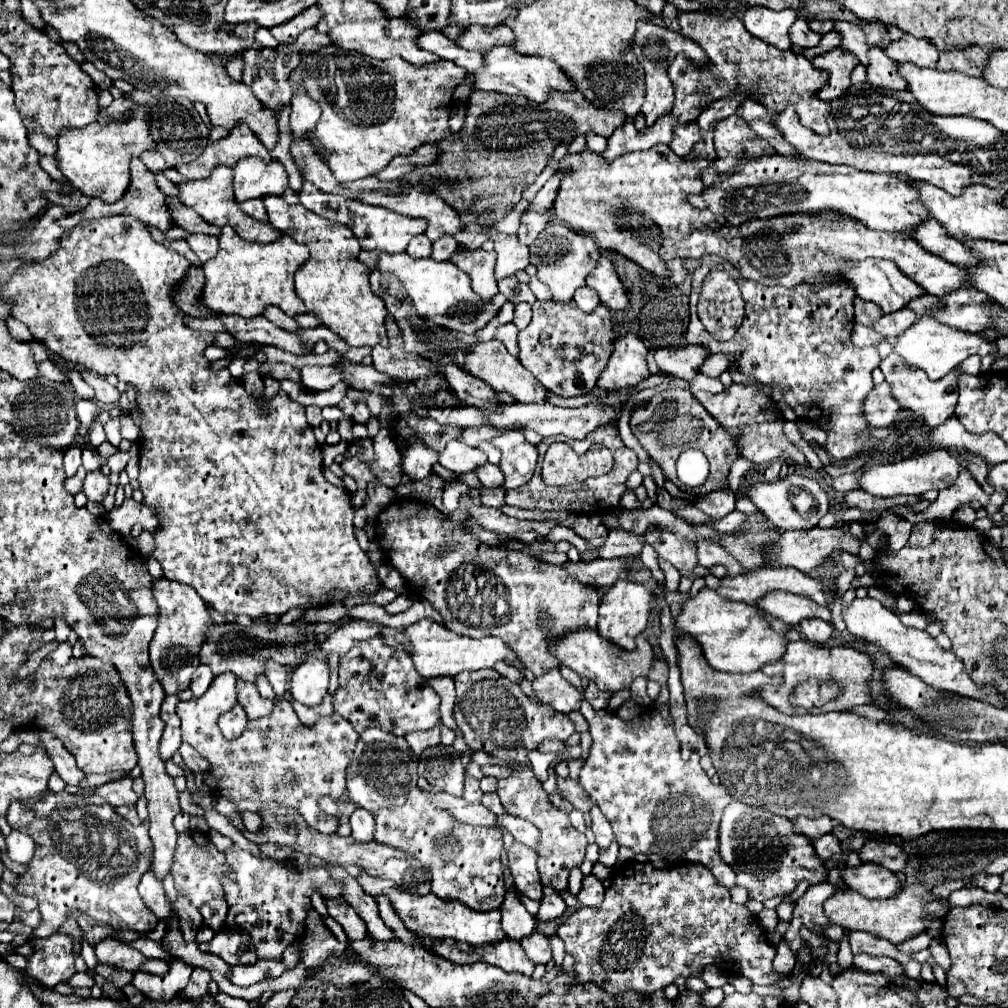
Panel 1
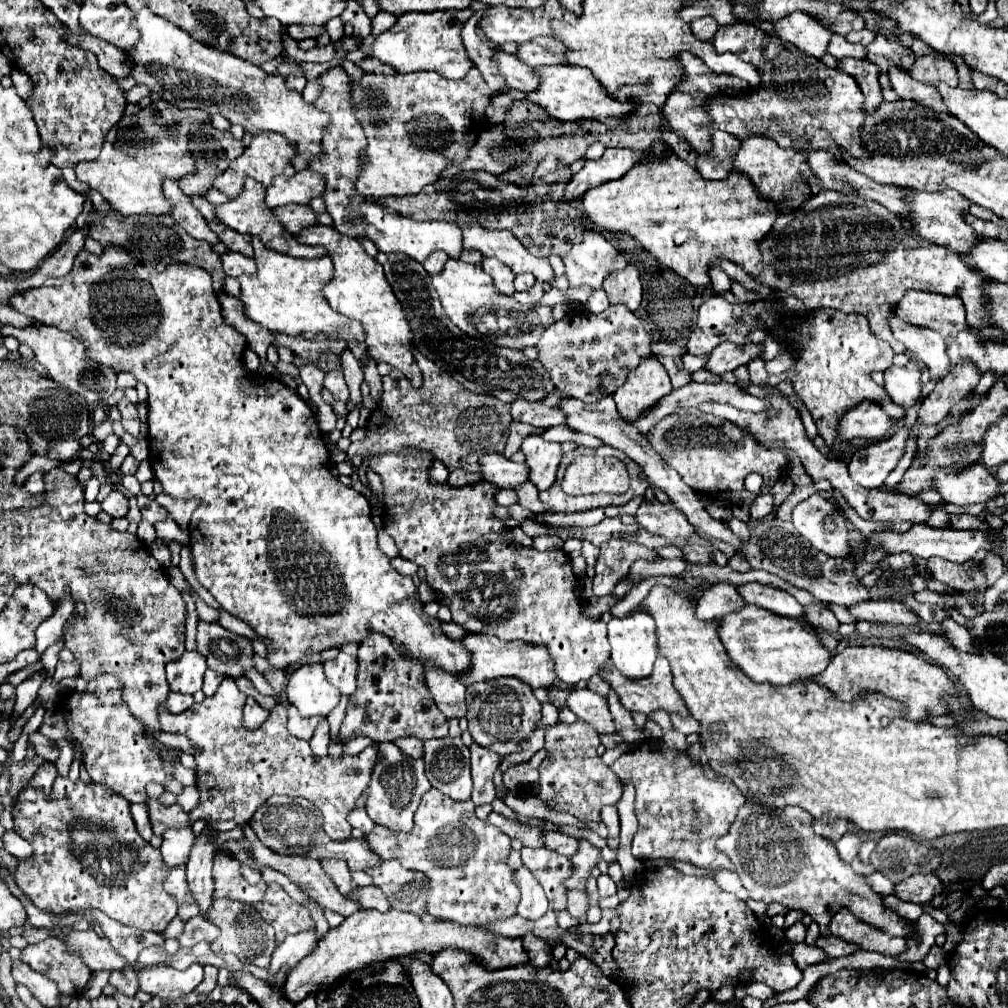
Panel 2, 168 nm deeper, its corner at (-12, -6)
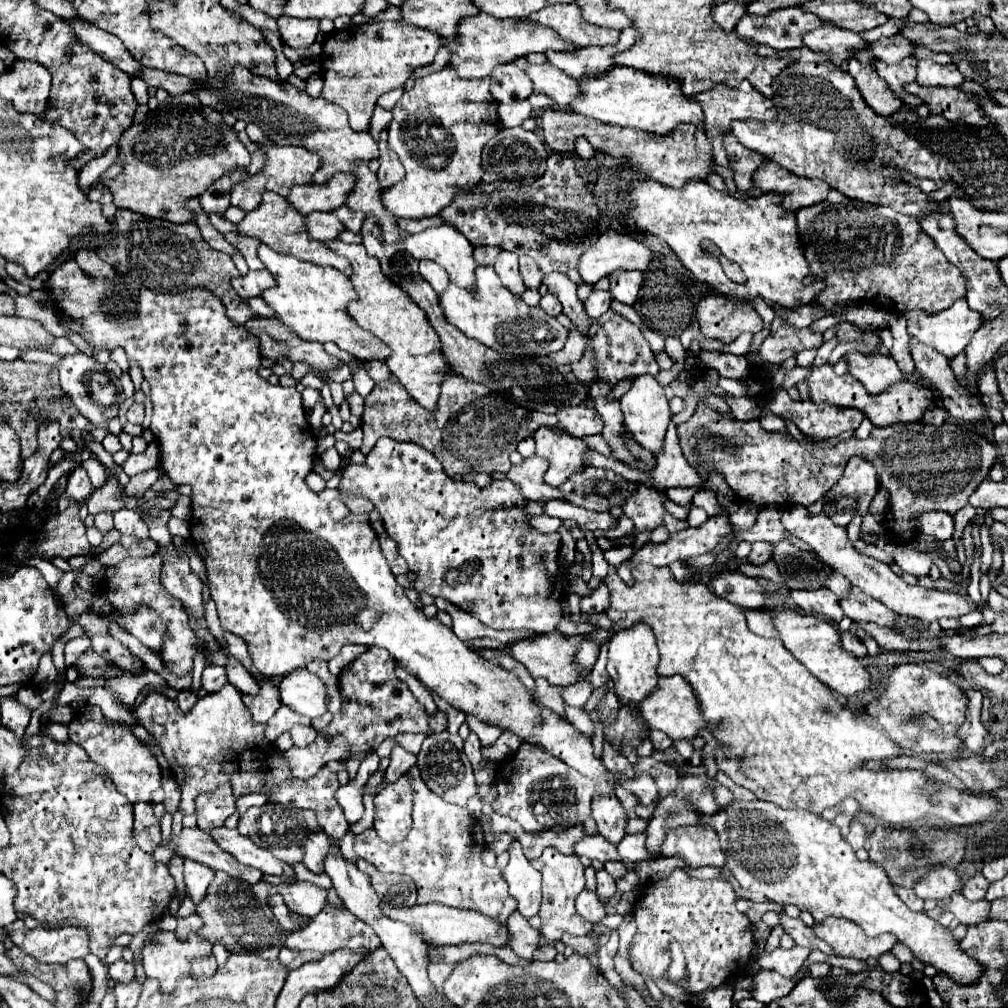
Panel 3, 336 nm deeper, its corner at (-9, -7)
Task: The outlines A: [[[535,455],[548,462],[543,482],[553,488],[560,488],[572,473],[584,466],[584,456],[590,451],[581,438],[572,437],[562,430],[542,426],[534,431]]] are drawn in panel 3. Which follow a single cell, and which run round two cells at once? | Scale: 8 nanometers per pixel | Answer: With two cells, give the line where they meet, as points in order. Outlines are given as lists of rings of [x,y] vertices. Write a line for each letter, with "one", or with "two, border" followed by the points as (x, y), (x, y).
A: one

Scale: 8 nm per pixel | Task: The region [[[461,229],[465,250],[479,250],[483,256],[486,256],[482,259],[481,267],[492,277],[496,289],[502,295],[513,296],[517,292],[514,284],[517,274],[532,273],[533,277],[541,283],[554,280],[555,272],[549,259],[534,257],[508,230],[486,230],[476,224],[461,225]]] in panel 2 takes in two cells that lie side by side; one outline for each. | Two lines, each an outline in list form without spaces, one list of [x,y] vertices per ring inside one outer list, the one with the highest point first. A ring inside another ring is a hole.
[[[476,224],[461,225],[461,229],[465,250],[479,250],[483,256],[496,257],[516,275],[532,273],[541,283],[554,280],[549,259],[534,257],[508,230],[486,230]]]
[[[486,257],[482,259],[481,267],[485,273],[492,277],[496,289],[502,295],[513,296],[517,292],[514,284],[517,275],[507,264],[504,264],[496,257]]]

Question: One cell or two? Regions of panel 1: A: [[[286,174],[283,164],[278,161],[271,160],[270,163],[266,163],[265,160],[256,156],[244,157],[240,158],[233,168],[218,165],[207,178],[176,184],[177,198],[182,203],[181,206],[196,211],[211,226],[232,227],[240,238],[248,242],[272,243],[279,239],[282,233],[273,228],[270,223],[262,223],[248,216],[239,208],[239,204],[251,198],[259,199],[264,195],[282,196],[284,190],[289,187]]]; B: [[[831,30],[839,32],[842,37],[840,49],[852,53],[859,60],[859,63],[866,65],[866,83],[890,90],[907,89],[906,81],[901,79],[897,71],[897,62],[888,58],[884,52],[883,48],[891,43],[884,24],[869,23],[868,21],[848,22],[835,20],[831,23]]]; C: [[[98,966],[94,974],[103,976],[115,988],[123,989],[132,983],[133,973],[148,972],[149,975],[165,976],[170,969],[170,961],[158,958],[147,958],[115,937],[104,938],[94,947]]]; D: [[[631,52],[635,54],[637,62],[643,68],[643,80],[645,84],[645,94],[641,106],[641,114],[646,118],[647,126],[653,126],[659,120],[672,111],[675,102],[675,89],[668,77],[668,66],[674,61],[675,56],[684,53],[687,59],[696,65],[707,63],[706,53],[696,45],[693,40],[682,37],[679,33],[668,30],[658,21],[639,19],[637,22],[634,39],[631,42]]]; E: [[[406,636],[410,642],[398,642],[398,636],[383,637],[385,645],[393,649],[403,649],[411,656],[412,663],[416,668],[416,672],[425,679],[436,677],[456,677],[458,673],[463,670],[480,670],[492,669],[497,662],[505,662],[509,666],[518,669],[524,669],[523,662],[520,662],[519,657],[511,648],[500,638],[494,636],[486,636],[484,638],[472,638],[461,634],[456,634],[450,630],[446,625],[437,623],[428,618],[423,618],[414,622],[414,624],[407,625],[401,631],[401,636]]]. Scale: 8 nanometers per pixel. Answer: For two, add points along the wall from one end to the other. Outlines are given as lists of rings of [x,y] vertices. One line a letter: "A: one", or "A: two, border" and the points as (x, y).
A: two, border (232, 168), (231, 186), (233, 199), (238, 204)
B: two, border (882, 49), (873, 45), (866, 52), (866, 65)
C: two, border (99, 963), (121, 967), (132, 973)
D: one
E: one

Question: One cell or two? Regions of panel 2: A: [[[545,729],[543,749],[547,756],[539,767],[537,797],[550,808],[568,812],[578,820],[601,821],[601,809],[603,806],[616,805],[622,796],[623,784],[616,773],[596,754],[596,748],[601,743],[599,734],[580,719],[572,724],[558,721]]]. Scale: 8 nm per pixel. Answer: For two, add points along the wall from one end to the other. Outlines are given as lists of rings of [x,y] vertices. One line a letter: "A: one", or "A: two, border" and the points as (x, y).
A: one

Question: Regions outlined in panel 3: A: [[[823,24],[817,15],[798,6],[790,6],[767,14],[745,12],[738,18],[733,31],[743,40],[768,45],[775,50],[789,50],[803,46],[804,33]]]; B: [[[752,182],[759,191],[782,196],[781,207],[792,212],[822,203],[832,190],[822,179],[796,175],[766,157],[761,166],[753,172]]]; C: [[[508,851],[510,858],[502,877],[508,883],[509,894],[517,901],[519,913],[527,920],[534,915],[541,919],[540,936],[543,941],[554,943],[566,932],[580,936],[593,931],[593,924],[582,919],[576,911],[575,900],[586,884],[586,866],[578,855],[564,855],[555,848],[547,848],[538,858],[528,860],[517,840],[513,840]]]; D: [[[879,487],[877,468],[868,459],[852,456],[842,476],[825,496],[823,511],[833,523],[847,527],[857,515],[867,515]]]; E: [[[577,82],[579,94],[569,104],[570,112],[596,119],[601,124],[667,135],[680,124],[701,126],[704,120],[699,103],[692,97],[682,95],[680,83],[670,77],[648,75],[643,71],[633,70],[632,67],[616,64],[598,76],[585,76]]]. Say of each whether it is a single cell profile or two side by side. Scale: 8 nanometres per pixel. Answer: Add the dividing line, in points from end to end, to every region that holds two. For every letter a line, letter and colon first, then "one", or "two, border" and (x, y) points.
A: one
B: one
C: two, border (530, 860), (530, 864), (541, 875), (541, 901), (538, 914)
D: one
E: one

